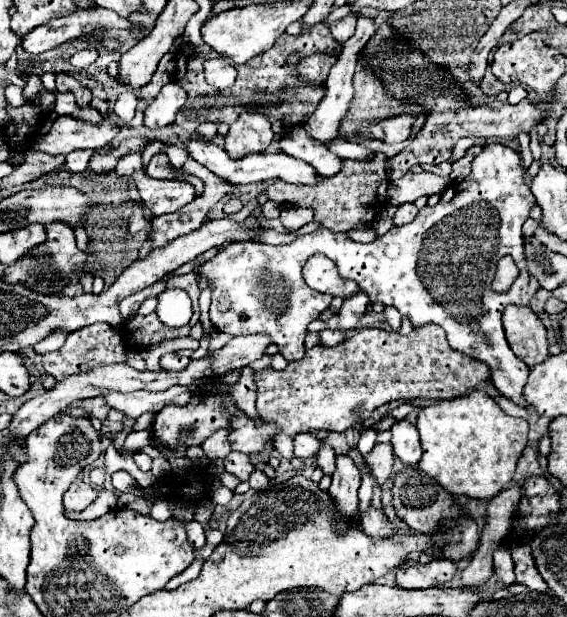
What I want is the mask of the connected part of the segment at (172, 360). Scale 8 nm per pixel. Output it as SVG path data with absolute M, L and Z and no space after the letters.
M167 353L159 361L161 369L165 369L165 371L181 371L187 367L187 363L189 363L189 357L181 357L179 353Z

